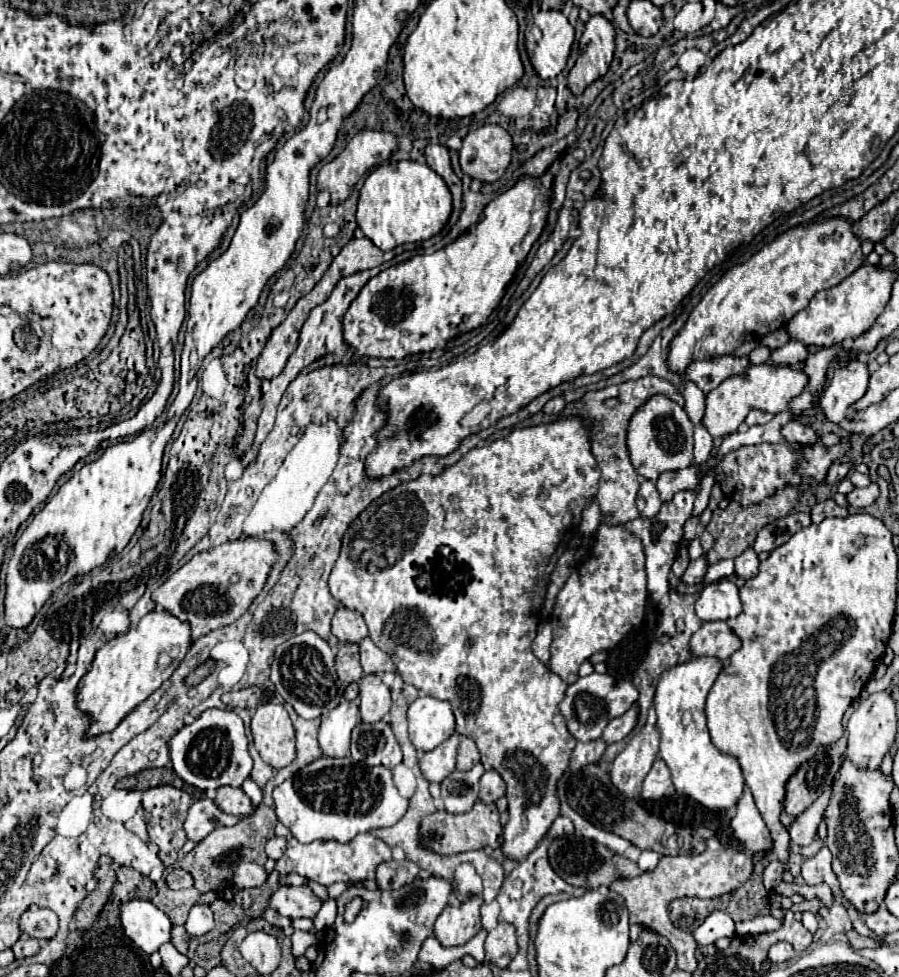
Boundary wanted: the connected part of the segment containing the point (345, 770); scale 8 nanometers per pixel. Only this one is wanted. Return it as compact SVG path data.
M320 757L312 761L280 783L272 791L272 799L278 821L288 827L300 843L312 843L314 839L348 843L358 833L398 823L408 809L408 799L394 787L390 769L378 765L366 775L366 765L350 757Z

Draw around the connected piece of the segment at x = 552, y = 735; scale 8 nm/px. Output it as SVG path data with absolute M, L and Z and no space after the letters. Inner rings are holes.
M560 419L548 425L536 425L536 427L526 427L526 429L516 429L508 437L496 439L492 443L486 443L484 447L474 447L470 449L456 465L446 467L440 475L420 475L414 481L406 481L386 493L382 497L374 499L348 527L342 539L342 551L340 557L330 573L328 587L330 593L348 609L358 609L364 615L364 621L370 631L370 639L386 651L392 661L396 663L398 673L402 679L416 689L420 689L426 695L432 695L436 699L448 701L452 705L454 717L456 717L456 731L460 735L472 737L480 755L482 755L482 765L484 769L496 769L502 779L508 785L506 799L508 799L508 813L510 819L504 827L504 843L502 843L502 853L508 859L522 861L526 859L538 843L544 839L548 833L548 827L552 821L560 815L560 803L556 797L556 783L562 777L564 769L568 767L570 751L576 745L576 739L568 733L566 721L560 715L558 703L562 701L566 693L566 683L552 673L534 653L532 653L532 641L536 637L536 625L538 625L538 609L542 603L544 593L538 591L544 573L548 571L548 583L550 583L550 573L554 569L554 553L564 551L564 523L566 519L566 547L570 539L574 537L580 521L582 521L582 511L590 507L592 499L596 497L598 491L598 481L600 481L600 469L598 463L590 451L590 431L588 427L578 419Z

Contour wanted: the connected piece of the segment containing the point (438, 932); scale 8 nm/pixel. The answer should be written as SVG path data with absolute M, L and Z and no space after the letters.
M470 897L460 905L448 905L434 923L434 937L442 947L468 943L480 929L480 897Z

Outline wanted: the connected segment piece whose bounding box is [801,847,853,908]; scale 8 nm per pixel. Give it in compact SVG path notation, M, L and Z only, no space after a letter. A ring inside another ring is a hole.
M823 847L816 856L807 859L801 867L801 875L807 885L826 883L832 891L833 899L846 908L853 907L846 902L838 880L832 870L832 855L827 847Z

